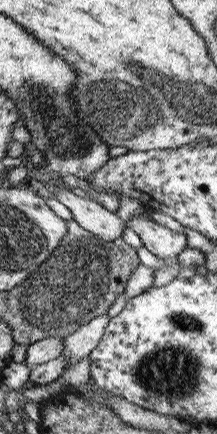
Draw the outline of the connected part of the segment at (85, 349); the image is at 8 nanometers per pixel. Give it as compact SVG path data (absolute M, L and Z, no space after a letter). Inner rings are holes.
M102 314L65 337L62 341L60 355L66 356L66 360L68 360L66 368L76 364L80 358L90 355L90 352L100 343L108 324L108 314Z

